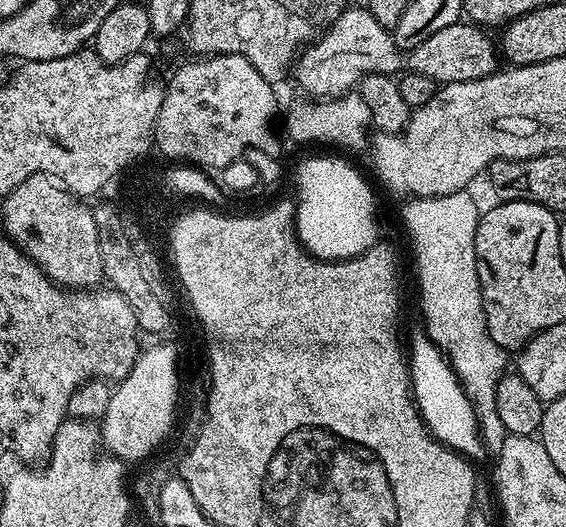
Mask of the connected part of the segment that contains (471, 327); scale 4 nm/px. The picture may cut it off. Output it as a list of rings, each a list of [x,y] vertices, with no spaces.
[[[468,191],[449,196],[419,196],[404,201],[401,220],[413,243],[417,259],[417,284],[421,287],[423,325],[430,339],[444,353],[458,383],[477,415],[481,439],[490,453],[496,454],[506,438],[503,422],[495,410],[495,386],[506,375],[506,349],[493,341],[487,330],[483,298],[475,258],[475,230],[479,207]]]

